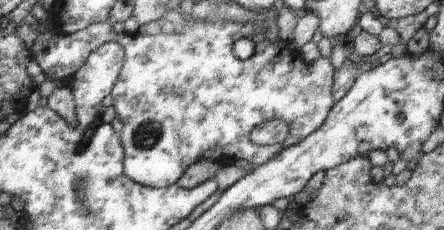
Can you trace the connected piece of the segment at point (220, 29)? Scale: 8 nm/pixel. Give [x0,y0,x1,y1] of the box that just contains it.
[31,18,334,188]

